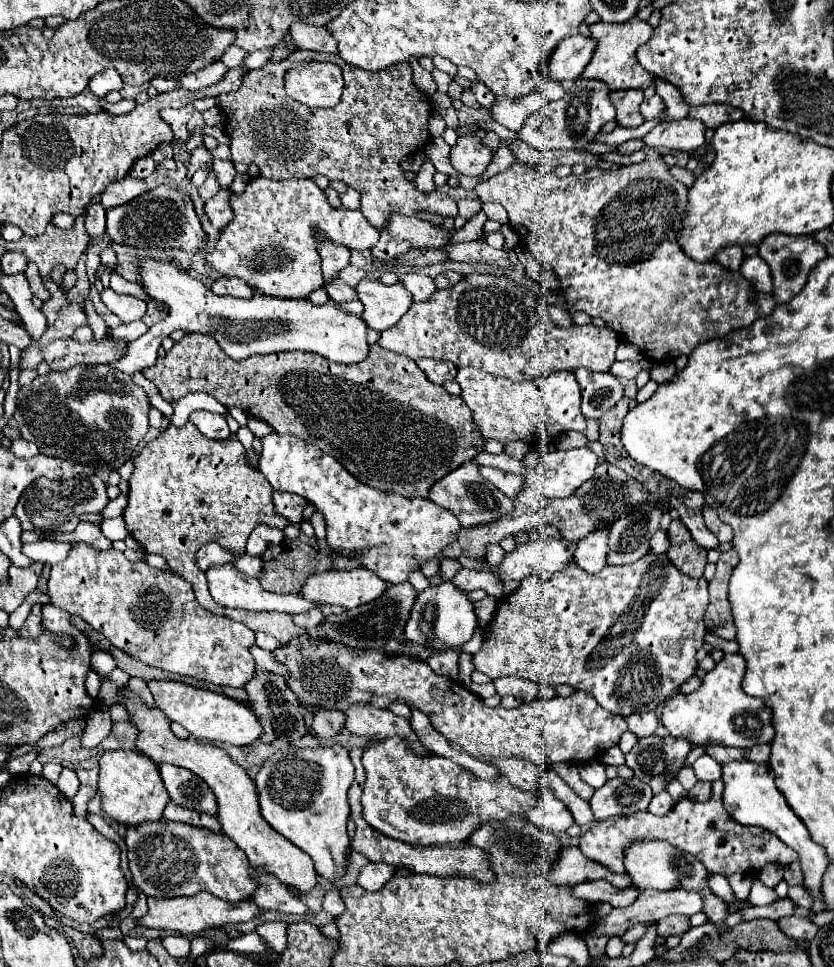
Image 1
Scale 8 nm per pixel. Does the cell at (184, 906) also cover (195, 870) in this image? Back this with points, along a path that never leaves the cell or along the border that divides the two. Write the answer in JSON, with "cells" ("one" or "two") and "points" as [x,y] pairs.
{"cells":"two","points":[[148,898],[193,896],[207,892],[231,903],[245,902],[252,899]]}

